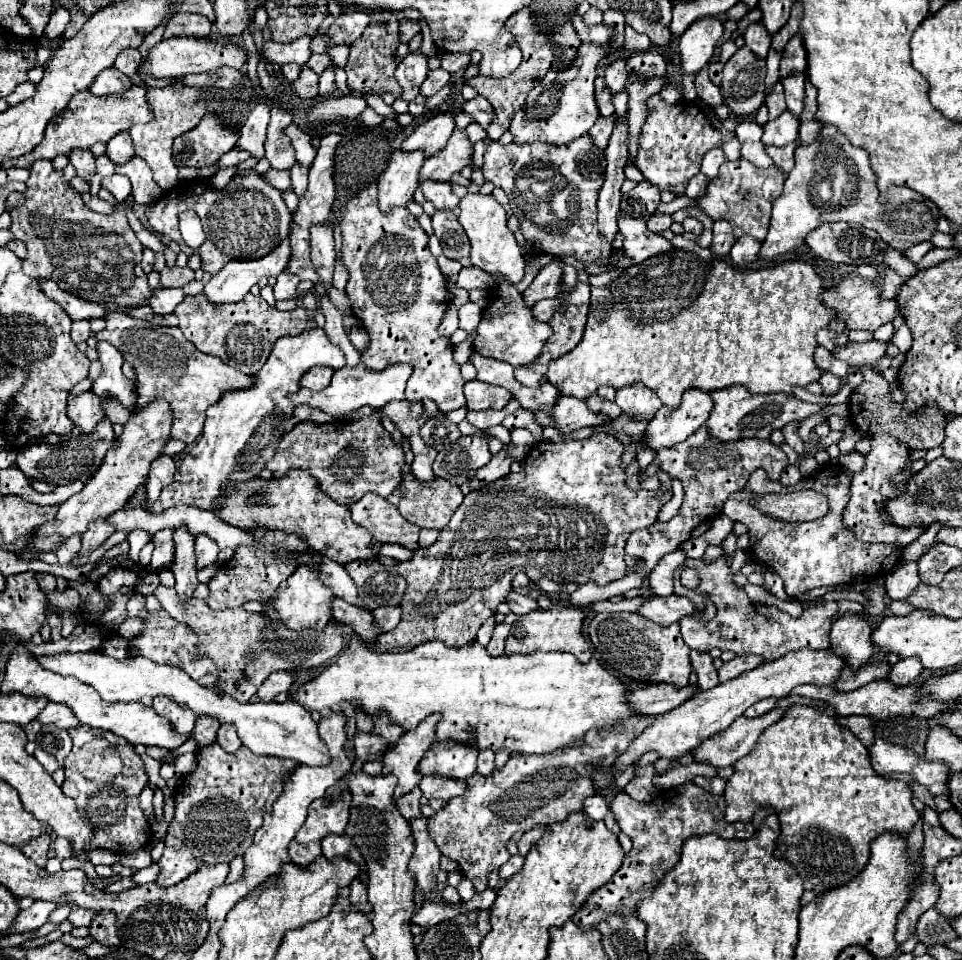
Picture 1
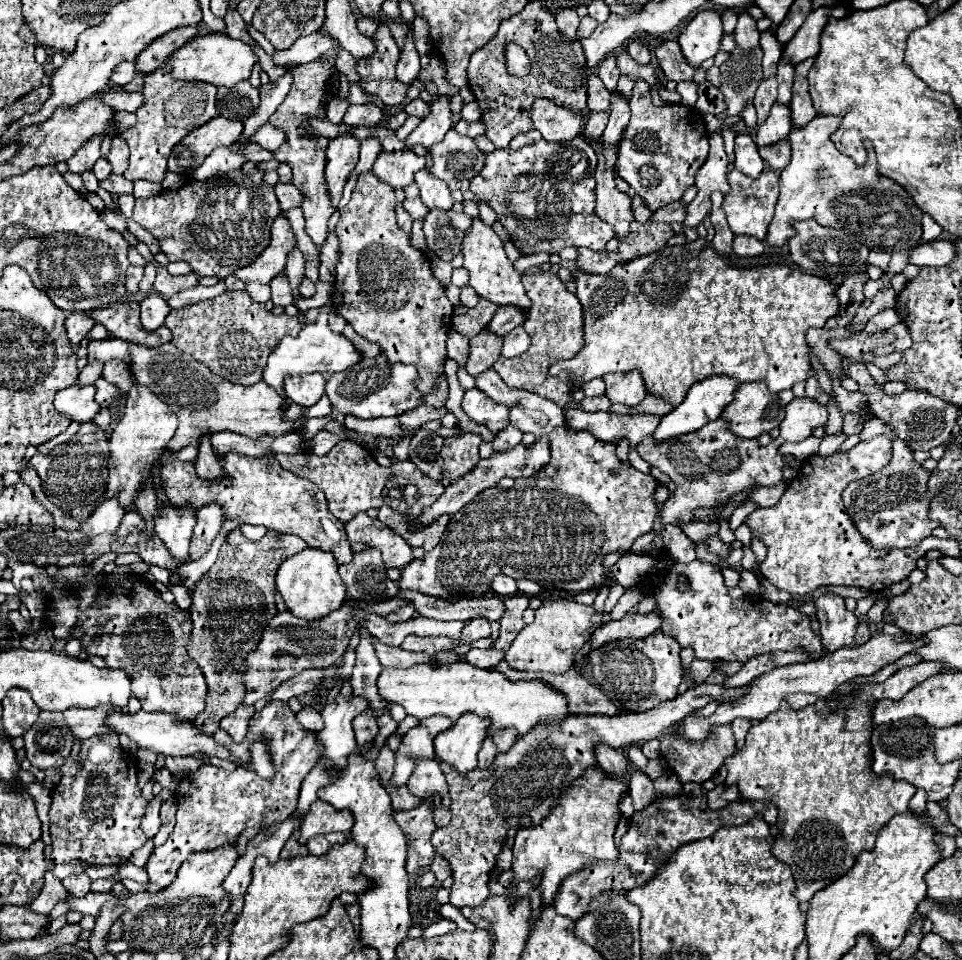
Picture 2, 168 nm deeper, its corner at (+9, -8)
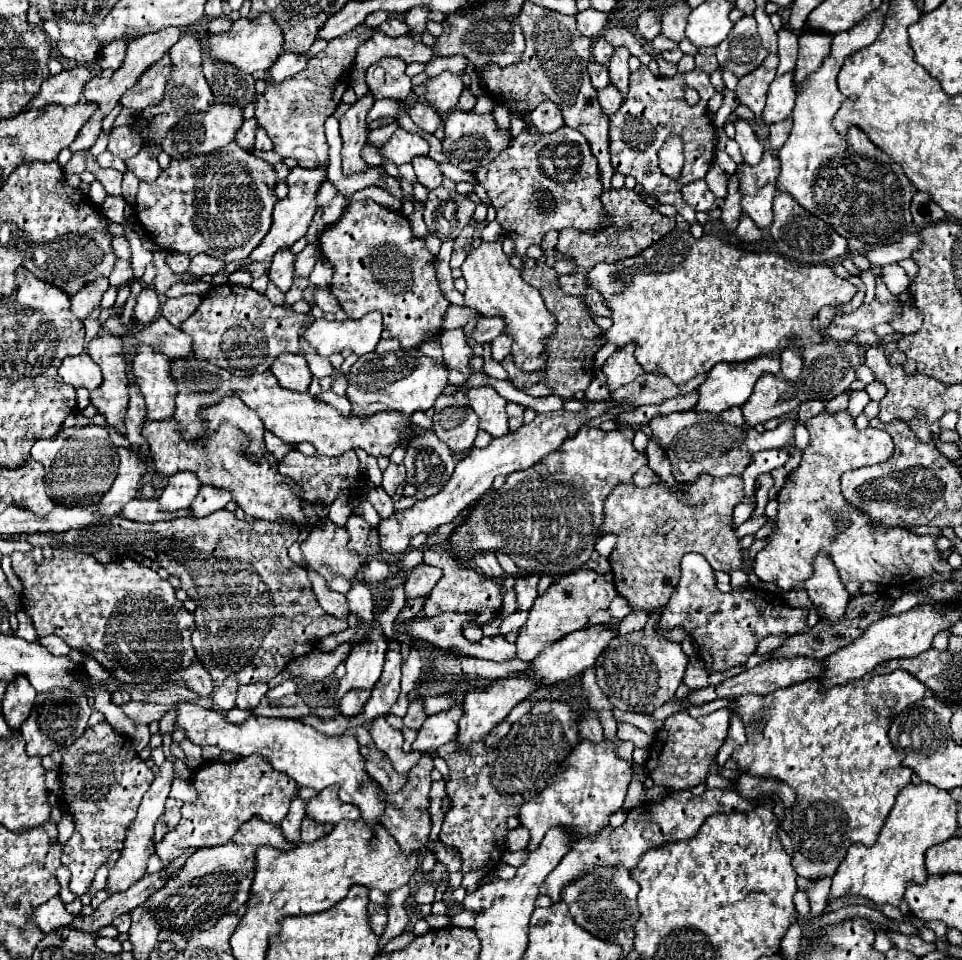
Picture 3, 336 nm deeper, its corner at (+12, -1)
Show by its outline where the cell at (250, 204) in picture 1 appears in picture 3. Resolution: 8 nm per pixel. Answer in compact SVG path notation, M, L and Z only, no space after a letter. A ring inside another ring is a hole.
M230 143L206 157L172 159L168 169L162 169L154 183L140 183L136 195L136 217L148 237L168 253L184 253L188 257L208 253L224 263L232 263L246 259L258 247L258 241L270 231L272 209L278 201L274 193L276 183L276 171L270 163L258 159L238 143Z

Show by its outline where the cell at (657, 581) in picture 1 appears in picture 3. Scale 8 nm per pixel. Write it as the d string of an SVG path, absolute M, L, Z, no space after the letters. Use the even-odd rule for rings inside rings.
M630 613L626 619L622 619L622 623L618 625L618 633L620 635L626 635L626 633L632 633L632 631L642 631L646 627L646 621L648 621L648 615L646 613Z

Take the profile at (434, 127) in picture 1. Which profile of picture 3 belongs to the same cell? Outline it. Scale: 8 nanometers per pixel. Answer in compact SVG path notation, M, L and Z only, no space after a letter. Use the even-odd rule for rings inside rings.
M440 73L438 77L426 81L426 95L424 97L438 113L446 113L446 111L450 111L450 107L458 105L462 89L464 89L462 75Z

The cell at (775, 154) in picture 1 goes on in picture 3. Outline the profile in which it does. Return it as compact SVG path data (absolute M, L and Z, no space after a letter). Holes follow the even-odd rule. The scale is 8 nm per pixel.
M788 117L786 121L782 121L778 125L772 125L770 127L770 137L768 137L770 139L770 145L774 149L780 149L786 143L786 139L788 139L790 129L792 129L792 117Z

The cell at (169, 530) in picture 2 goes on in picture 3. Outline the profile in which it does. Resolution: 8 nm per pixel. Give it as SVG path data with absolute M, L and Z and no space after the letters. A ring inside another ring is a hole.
M176 473L174 477L168 477L168 485L164 489L164 493L160 495L158 503L162 509L174 511L180 507L190 507L198 489L200 489L200 481L198 477L194 477L194 473Z

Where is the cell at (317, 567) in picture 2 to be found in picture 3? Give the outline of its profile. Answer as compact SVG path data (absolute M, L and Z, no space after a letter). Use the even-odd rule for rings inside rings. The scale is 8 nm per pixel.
M330 519L322 521L320 525L314 525L308 533L308 539L300 545L306 561L310 567L314 567L322 577L326 577L328 585L332 591L338 593L346 593L350 589L350 579L358 573L358 569L362 567L362 561L358 557L358 553L348 549L348 539L350 535L346 533L344 527L338 527L336 523L332 523Z

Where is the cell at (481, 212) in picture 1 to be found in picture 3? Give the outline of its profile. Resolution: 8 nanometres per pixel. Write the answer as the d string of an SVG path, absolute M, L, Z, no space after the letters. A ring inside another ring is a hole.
M482 241L478 249L468 253L468 259L462 265L464 279L468 283L464 291L464 301L468 307L476 309L482 317L502 317L504 333L512 337L512 359L522 371L542 371L546 369L546 339L554 333L556 319L548 313L542 295L538 289L530 287L518 269L508 261L508 255L502 251L502 243Z

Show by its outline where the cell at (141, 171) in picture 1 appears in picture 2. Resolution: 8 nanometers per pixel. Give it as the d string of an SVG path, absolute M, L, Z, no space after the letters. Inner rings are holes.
M109 176L107 180L103 180L101 184L99 184L101 188L105 188L107 192L111 192L111 194L131 194L133 192L133 182L129 182L129 180L125 180L123 176Z

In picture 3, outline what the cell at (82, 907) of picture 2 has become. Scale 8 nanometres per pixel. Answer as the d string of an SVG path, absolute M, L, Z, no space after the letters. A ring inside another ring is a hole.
M252 817L250 821L242 823L236 835L218 847L198 849L178 873L178 877L170 879L162 889L150 895L148 903L156 909L156 917L160 927L174 929L184 933L186 937L194 935L196 931L204 931L216 925L222 915L238 911L242 903L248 901L250 885L254 881L254 865L256 865L256 849L260 845L272 845L282 851L294 849L278 825L270 825L260 817Z

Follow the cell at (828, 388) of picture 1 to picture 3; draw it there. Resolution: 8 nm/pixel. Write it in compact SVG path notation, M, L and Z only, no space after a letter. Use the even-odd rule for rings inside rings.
M734 407L718 415L694 413L694 411L658 415L648 423L648 427L652 429L652 435L660 439L662 449L668 453L670 463L672 463L672 475L676 477L676 481L692 483L696 477L704 473L712 473L718 477L742 475L742 471L746 469L754 453L764 451L764 449L786 449L790 441L794 439L792 429L796 423L798 419L788 419L774 430L758 433L754 427L746 425L746 419L742 417L742 409Z

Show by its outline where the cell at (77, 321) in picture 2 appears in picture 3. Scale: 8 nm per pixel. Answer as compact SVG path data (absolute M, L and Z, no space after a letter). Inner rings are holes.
M98 277L96 281L90 281L90 285L82 287L80 293L76 293L72 297L72 313L76 317L84 319L92 309L96 309L100 305L100 299L102 299L106 289L108 289L106 277Z

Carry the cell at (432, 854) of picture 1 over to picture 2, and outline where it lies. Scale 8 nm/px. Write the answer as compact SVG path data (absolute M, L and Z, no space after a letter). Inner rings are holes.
M425 800L421 806L405 812L393 814L395 822L401 826L407 838L407 872L411 876L421 876L433 862L435 850L431 846L431 834L435 832L431 800Z

